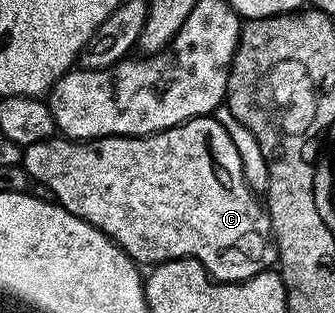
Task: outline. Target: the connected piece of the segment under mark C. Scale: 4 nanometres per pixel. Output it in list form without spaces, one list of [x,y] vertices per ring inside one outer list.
[[[216,117],[192,118],[158,134],[144,134],[141,138],[107,137],[74,141],[64,136],[54,136],[46,142],[36,142],[24,147],[23,165],[34,183],[51,188],[57,205],[79,216],[87,224],[99,228],[99,232],[103,232],[115,245],[126,250],[130,258],[138,264],[173,262],[177,258],[196,258],[214,279],[223,282],[245,282],[256,274],[270,269],[277,262],[277,243],[273,237],[273,226],[269,223],[269,211],[262,203],[261,206],[257,203],[258,195],[250,188],[249,181],[245,178],[243,164],[239,160],[239,148],[235,148],[231,130],[223,128],[221,120]]]

